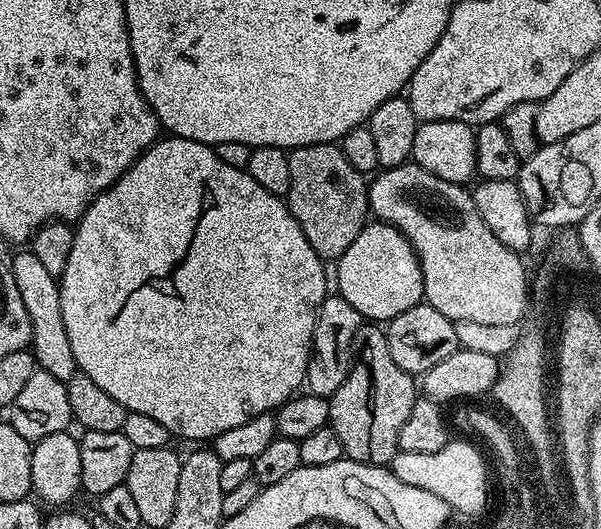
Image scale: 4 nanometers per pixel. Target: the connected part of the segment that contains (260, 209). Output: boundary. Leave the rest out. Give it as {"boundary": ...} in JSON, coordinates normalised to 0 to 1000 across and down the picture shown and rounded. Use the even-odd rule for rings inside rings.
{"boundary":[[[295,259],[265,261],[261,270],[251,274],[223,306],[216,321],[208,323],[178,361],[168,361],[153,378],[146,395],[136,405],[136,412],[128,416],[121,435],[120,471],[97,537],[100,584],[106,592],[106,622],[113,622],[113,647],[120,652],[120,675],[126,675],[131,703],[146,711],[153,720],[160,720],[160,728],[166,728],[166,735],[173,735],[173,743],[180,743],[180,750],[191,754],[201,769],[208,769],[211,777],[241,781],[246,788],[266,796],[266,803],[273,803],[273,811],[280,811],[285,824],[296,828],[298,822],[303,830],[353,834],[366,819],[373,819],[379,811],[393,811],[393,803],[406,803],[414,792],[426,790],[428,784],[454,779],[498,745],[499,733],[509,720],[509,692],[516,688],[516,650],[522,645],[522,616],[526,614],[529,586],[546,556],[542,526],[539,524],[542,497],[529,484],[526,471],[519,471],[519,463],[512,463],[512,448],[506,448],[506,433],[499,433],[493,410],[486,410],[483,393],[476,389],[474,382],[464,371],[446,365],[446,357],[439,357],[439,350],[426,350],[426,342],[419,342],[419,335],[404,318],[373,312],[373,304],[366,304],[361,284],[351,272],[328,270],[318,263],[298,263]]]}

